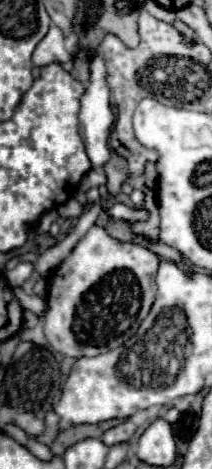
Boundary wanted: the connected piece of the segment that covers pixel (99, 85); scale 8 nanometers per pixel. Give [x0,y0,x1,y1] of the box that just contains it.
[79,56,113,170]

